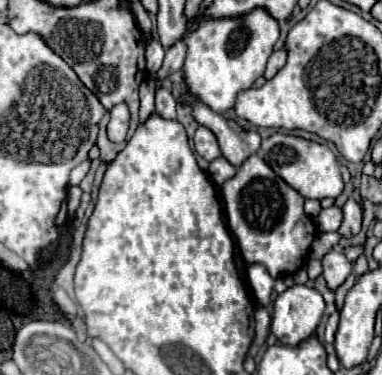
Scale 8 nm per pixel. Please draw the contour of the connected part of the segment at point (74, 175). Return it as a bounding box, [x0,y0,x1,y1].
[70,159,90,185]

